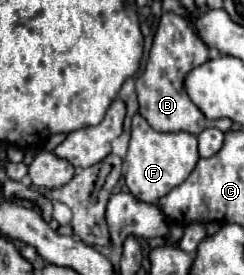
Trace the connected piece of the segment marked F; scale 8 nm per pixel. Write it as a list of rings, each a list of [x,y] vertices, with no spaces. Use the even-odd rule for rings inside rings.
[[[134,114],[132,118],[132,136],[126,154],[126,186],[128,190],[142,202],[154,204],[158,198],[166,196],[172,188],[182,184],[188,174],[194,170],[198,156],[198,140],[194,134],[176,132],[176,134],[162,134],[152,130],[152,126],[140,116]]]

